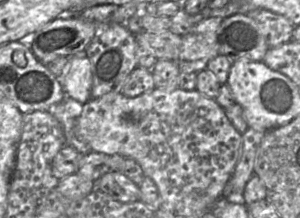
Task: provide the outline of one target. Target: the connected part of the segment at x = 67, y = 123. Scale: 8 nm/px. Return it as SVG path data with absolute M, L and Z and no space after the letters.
M67 96L61 102L49 108L49 113L61 125L66 144L71 145L83 155L89 152L89 148L75 136L75 125L81 111L82 104Z

